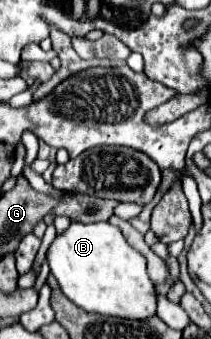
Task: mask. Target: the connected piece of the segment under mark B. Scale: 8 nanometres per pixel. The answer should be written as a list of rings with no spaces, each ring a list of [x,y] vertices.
[[[73,221],[55,237],[45,255],[63,295],[89,313],[123,319],[147,319],[157,311],[155,285],[147,275],[145,257],[135,251],[111,223]]]

